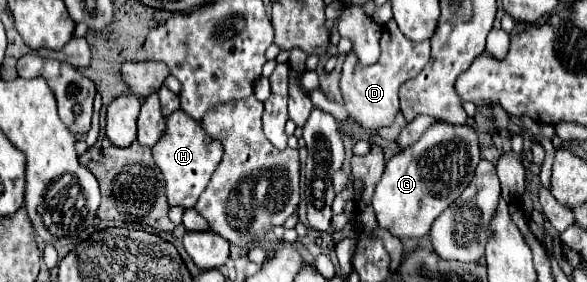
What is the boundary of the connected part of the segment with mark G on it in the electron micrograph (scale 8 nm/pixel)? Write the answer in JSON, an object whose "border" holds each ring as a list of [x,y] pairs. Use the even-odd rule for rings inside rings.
{"border":[[[439,119],[423,133],[421,141],[401,149],[387,161],[385,173],[373,193],[373,209],[379,227],[399,239],[425,237],[433,221],[471,183],[479,161],[477,131],[469,125],[455,125]]]}

